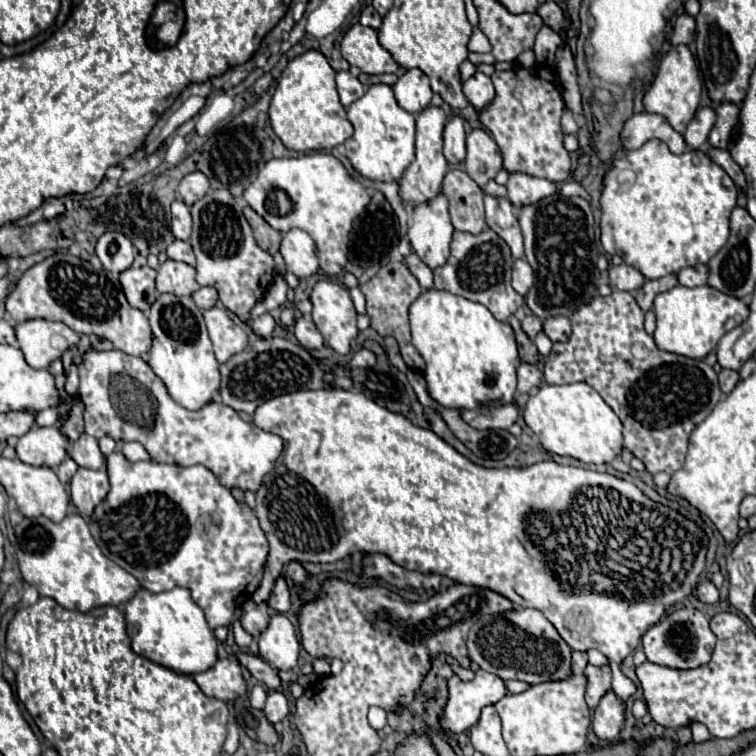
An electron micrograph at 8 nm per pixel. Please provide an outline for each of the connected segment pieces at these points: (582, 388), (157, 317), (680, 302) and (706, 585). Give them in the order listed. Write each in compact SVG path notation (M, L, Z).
M543 383L535 395L529 397L523 419L529 429L539 435L541 445L555 455L573 457L583 463L611 463L623 449L621 421L601 395L587 383L547 385Z
M163 293L155 299L147 311L153 331L153 343L147 351L147 363L153 373L165 383L173 401L185 409L201 409L205 403L217 399L219 391L219 363L213 355L213 347L207 335L207 327L201 309L191 297L177 297Z
M677 285L671 291L657 295L653 311L657 317L657 329L653 335L657 347L689 359L705 359L727 331L741 325L749 317L749 307L743 303L743 299L725 295L709 285L693 289Z
M709 580L699 583L697 596L703 603L717 603L719 601L719 589Z

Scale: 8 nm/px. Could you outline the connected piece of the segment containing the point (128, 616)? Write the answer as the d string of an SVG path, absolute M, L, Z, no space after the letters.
M175 587L167 593L149 593L147 589L139 589L123 607L127 635L137 655L185 675L213 667L217 659L217 639L209 629L203 611L191 599L189 589Z

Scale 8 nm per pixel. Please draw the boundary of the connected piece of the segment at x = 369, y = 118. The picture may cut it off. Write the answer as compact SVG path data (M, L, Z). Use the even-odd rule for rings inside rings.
M371 85L367 93L347 107L347 119L355 133L345 141L347 159L365 179L399 181L415 159L415 117L399 107L391 85Z

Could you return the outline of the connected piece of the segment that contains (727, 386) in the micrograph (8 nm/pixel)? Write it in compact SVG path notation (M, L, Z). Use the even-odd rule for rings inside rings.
M721 369L721 373L719 373L719 387L721 387L721 393L723 395L729 395L733 391L733 387L737 385L737 381L739 381L737 371Z

